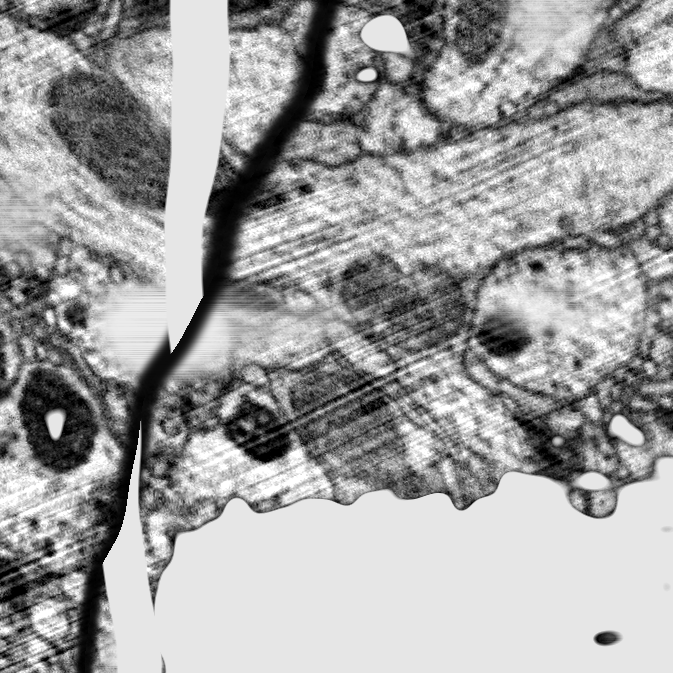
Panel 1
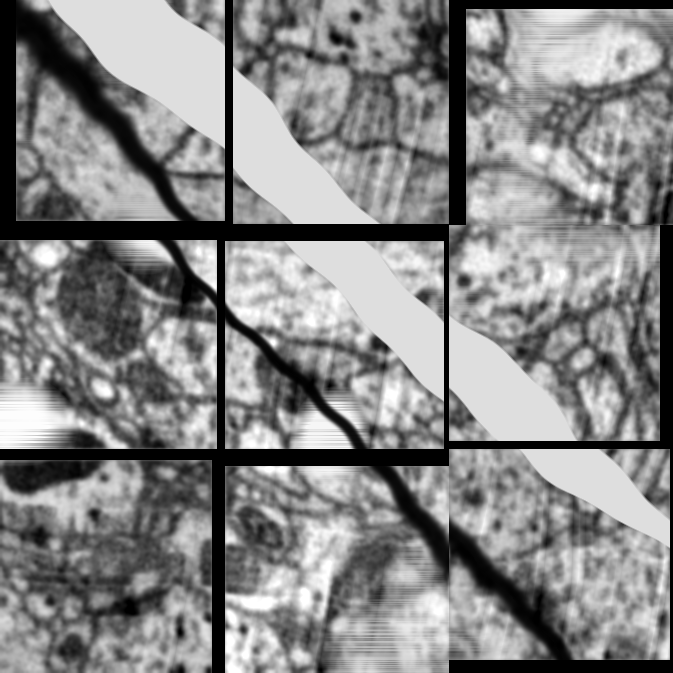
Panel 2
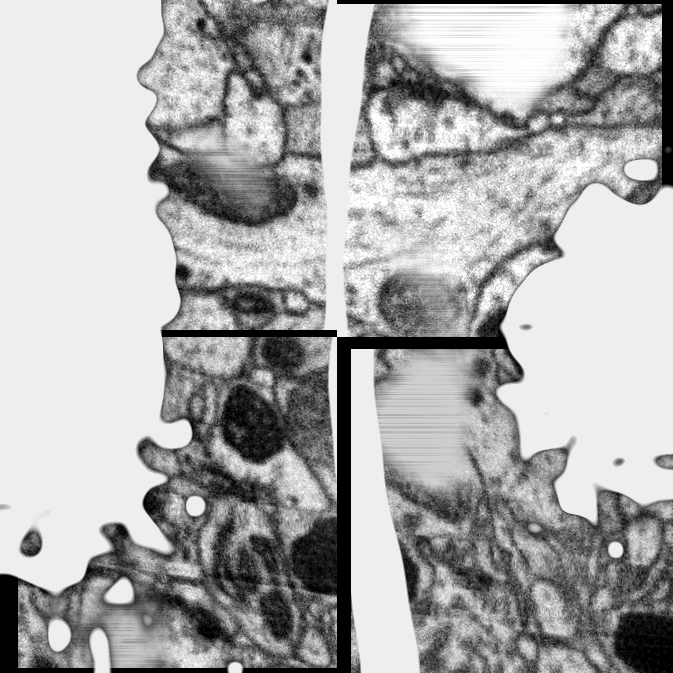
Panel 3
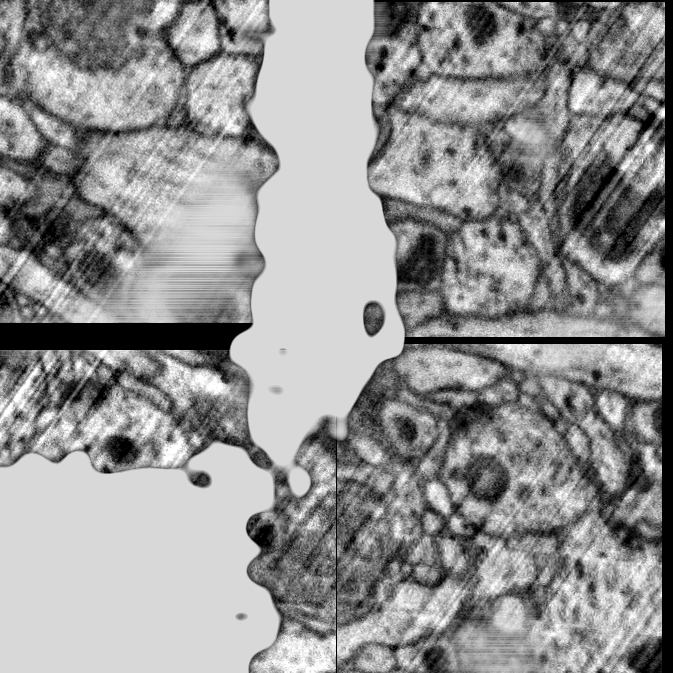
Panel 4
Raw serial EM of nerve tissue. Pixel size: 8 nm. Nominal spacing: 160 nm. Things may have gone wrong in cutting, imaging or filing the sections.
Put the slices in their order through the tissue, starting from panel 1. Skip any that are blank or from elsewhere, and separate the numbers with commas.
1, 3, 2, 4

